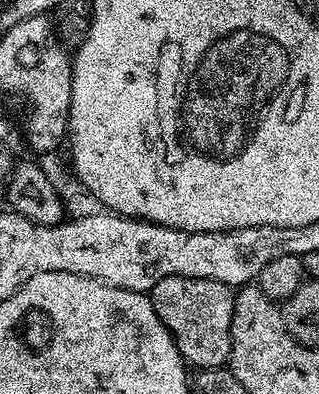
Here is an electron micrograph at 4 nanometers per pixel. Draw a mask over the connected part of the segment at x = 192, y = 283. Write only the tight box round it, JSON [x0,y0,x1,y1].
[148,276,235,368]

